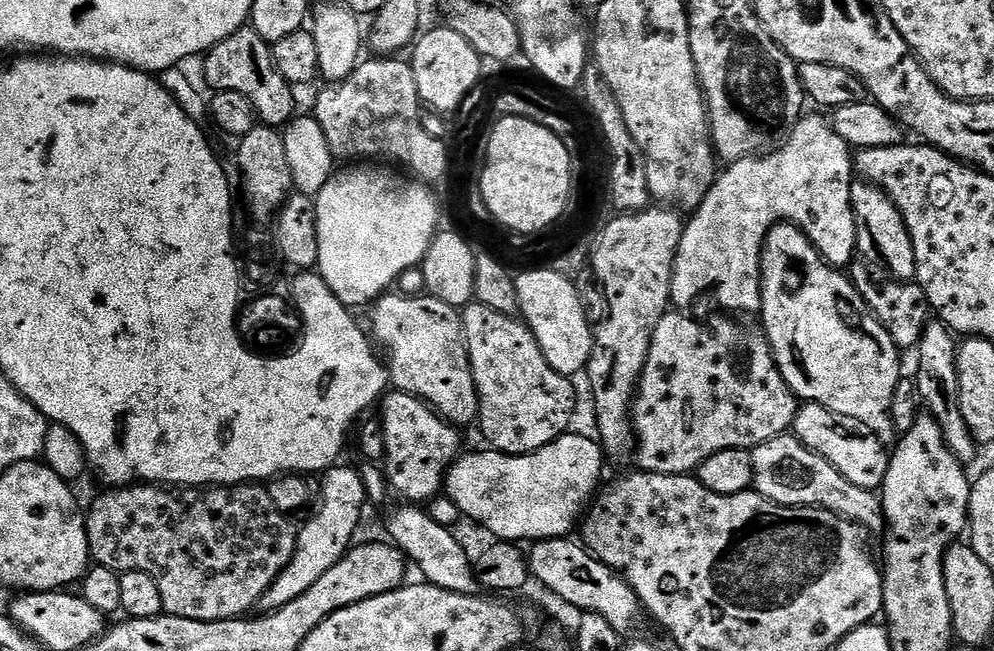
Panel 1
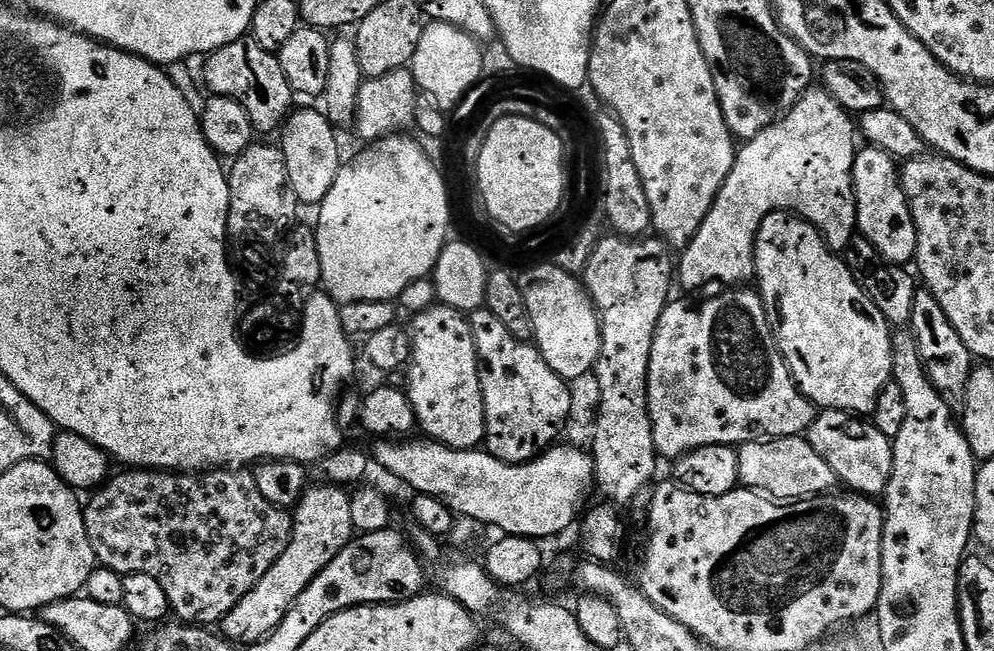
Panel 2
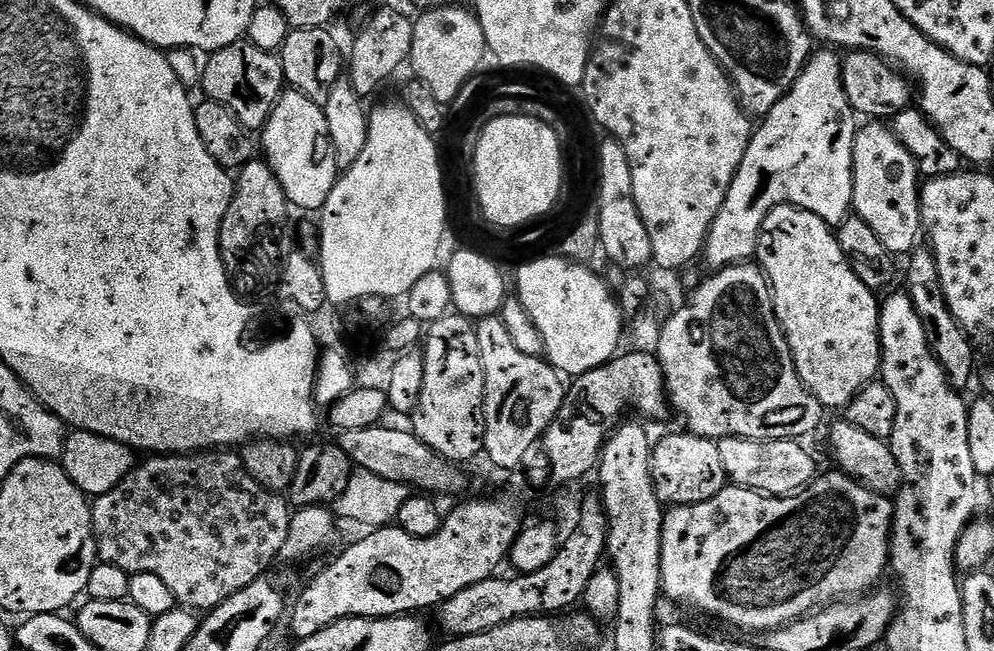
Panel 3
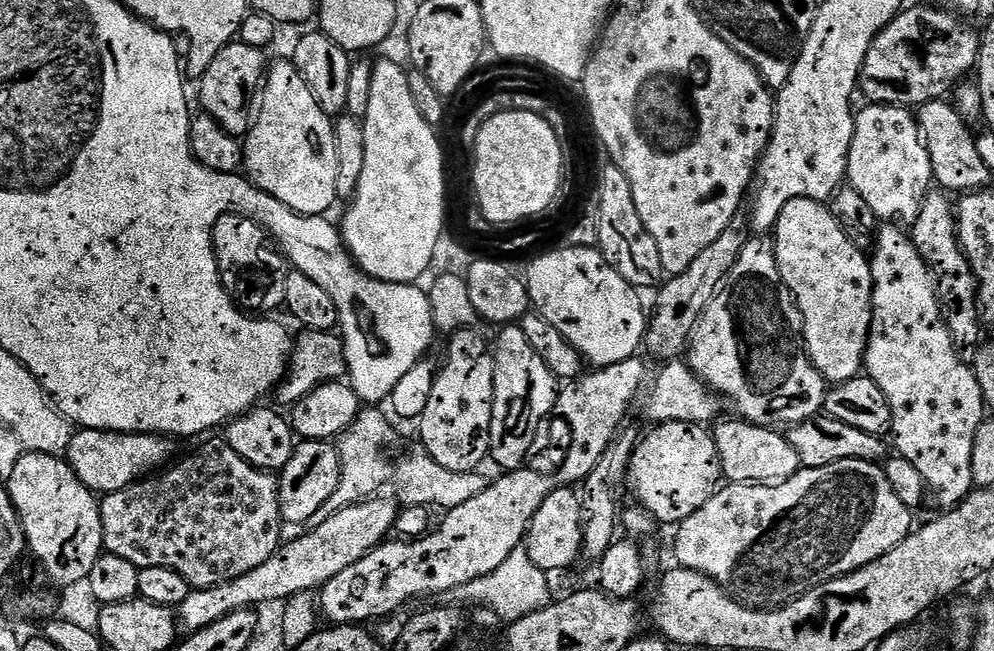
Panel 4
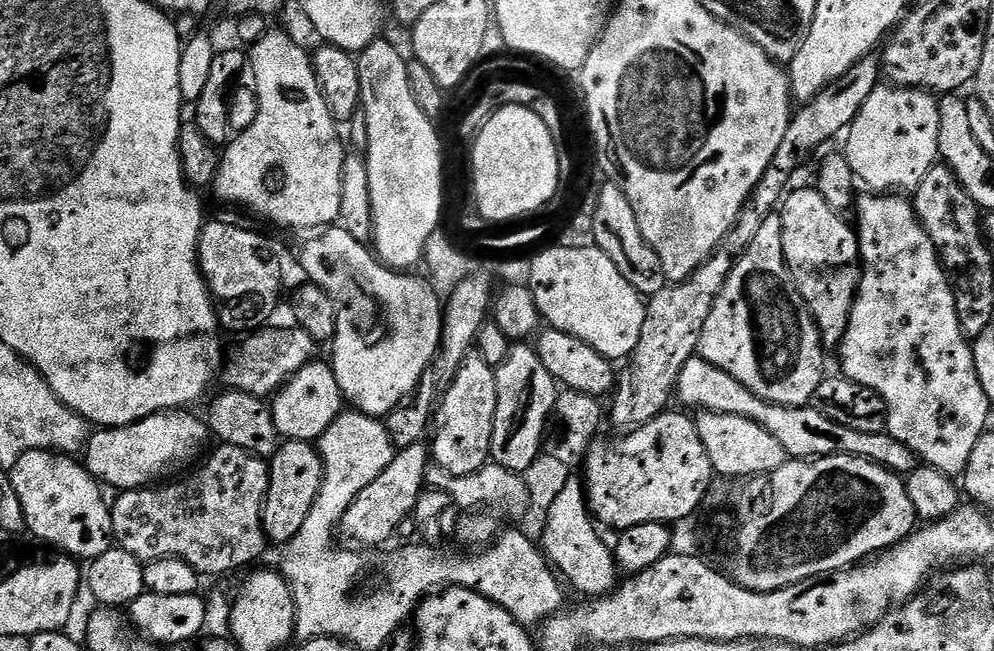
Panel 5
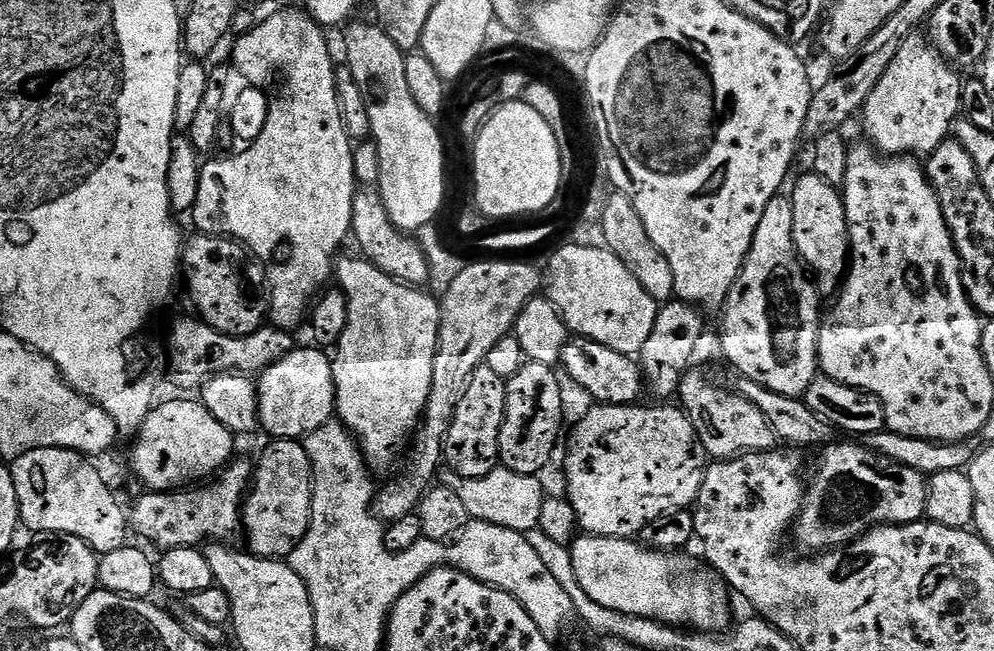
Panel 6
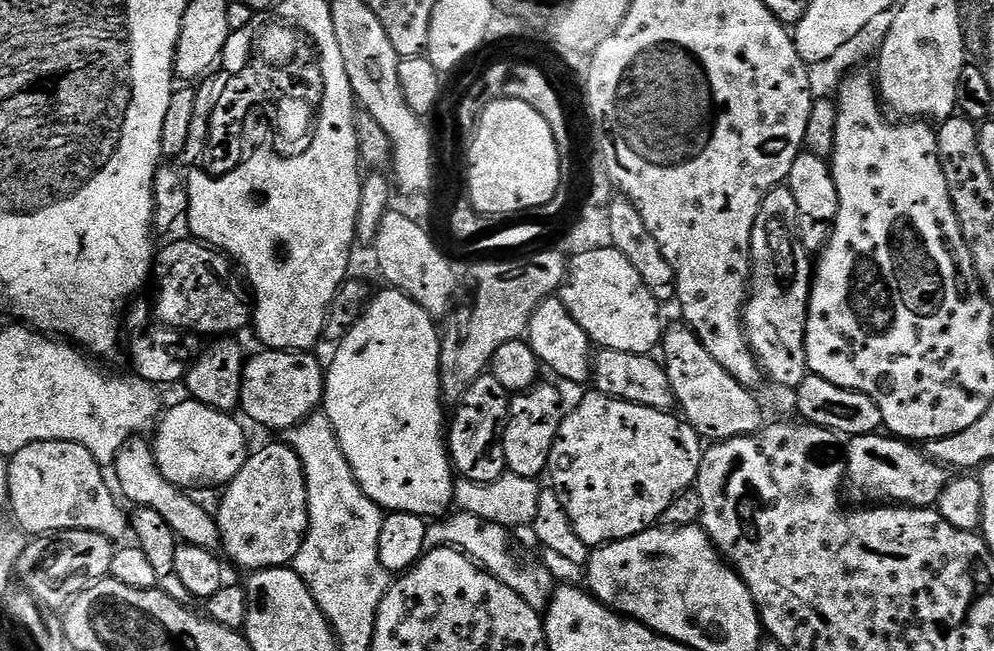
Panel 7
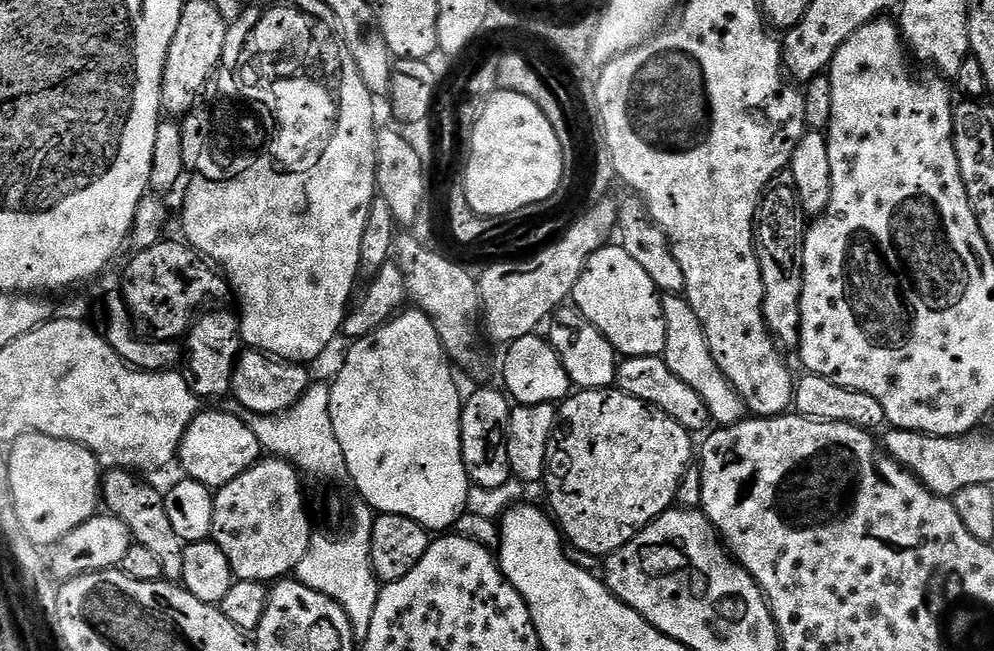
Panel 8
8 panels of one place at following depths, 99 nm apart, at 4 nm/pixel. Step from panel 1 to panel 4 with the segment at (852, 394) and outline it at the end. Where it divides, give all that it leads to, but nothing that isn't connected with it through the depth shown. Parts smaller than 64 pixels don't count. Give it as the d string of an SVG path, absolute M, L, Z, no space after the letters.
M794 198L782 206L774 229L774 243L782 282L796 299L802 314L804 345L812 365L824 375L829 385L861 375L872 325L872 266L865 249L847 236L827 203L810 198Z

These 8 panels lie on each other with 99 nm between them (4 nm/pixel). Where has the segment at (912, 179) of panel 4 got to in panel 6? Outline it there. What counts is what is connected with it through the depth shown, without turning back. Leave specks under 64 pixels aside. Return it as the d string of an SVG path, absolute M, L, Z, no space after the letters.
M920 36L904 37L898 46L898 54L894 54L894 62L886 66L882 78L878 78L878 86L874 86L862 109L867 143L885 156L911 154L916 158L927 158L943 140L949 139L962 112L961 73L931 42Z

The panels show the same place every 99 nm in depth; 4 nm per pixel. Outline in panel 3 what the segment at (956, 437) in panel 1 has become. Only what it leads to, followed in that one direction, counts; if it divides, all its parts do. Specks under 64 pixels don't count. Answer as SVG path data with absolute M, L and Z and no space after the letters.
M920 246L911 253L912 265L908 268L908 285L912 301L920 316L924 320L924 326L928 329L928 341L932 343L932 352L935 353L948 379L957 390L964 387L972 380L976 372L977 349L970 337L964 332L952 312L948 309L948 299L944 297L944 287L940 281L940 270L936 265L936 257L932 255L931 247Z

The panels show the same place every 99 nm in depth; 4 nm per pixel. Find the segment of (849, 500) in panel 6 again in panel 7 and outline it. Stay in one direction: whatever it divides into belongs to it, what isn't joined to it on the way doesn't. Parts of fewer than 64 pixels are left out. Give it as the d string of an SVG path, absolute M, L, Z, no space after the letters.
M873 434L871 436L853 436L846 444L846 475L843 491L856 506L884 506L895 502L909 508L930 508L939 505L942 490L950 479L949 469L928 457L927 451L920 452L915 443L899 439L891 434Z

